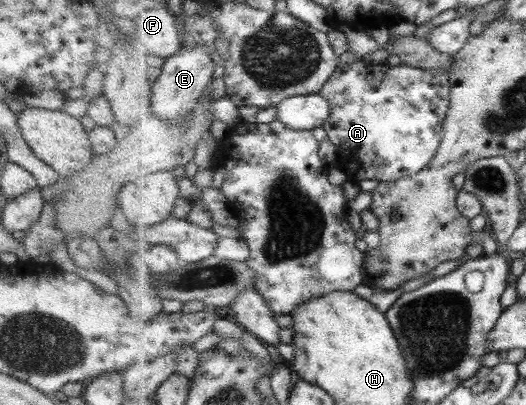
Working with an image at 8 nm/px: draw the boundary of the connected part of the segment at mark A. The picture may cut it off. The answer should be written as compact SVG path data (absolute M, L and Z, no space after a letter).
M381 57L342 63L321 92L324 98L330 98L330 104L334 106L332 115L323 128L331 142L338 147L337 164L348 178L355 182L392 182L421 173L428 165L433 164L434 158L442 148L445 120L449 117L453 104L452 93L453 82L448 72L423 70L421 67L406 64L392 68Z

